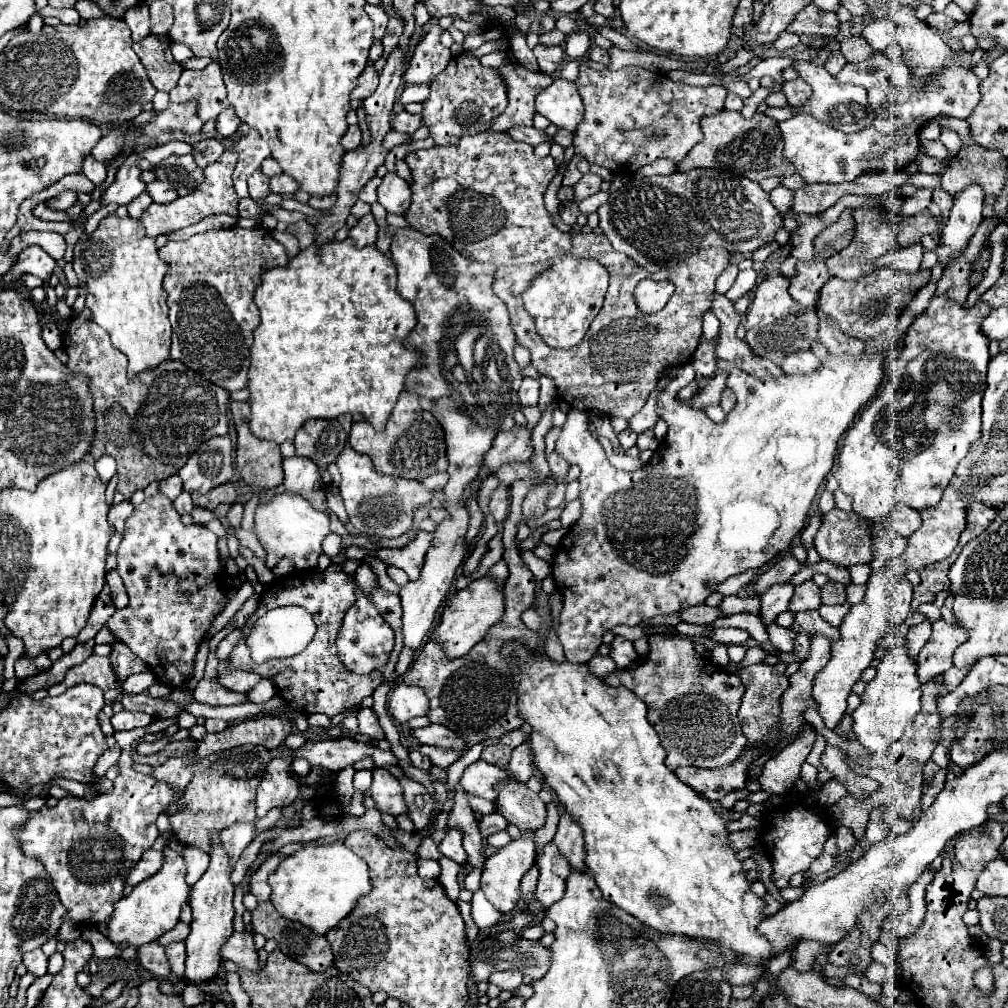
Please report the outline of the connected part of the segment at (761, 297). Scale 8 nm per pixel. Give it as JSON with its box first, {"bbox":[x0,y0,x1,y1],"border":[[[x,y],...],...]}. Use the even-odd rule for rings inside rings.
{"bbox":[746,276,818,364],"border":[[[784,276],[766,278],[754,292],[754,300],[748,308],[746,320],[746,342],[754,350],[754,354],[768,358],[774,364],[782,364],[786,354],[798,350],[810,350],[818,340],[818,316],[816,310],[806,310],[806,306],[798,306],[794,298],[788,294],[788,280]]]}

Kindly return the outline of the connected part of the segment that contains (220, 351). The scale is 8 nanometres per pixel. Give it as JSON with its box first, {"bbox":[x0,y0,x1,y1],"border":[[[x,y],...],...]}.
{"bbox":[158,228,288,392],"border":[[[222,228],[196,234],[184,242],[168,242],[158,250],[160,258],[168,264],[164,278],[164,290],[168,292],[168,318],[172,322],[172,350],[170,356],[190,366],[204,380],[214,382],[228,392],[242,390],[246,386],[246,374],[250,366],[252,332],[260,324],[260,312],[254,304],[254,290],[262,272],[276,266],[286,266],[288,258],[284,246],[278,244],[264,228]]]}

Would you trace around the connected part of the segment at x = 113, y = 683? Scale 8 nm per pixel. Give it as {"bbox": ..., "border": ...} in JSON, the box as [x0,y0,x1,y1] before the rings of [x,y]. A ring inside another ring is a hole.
{"bbox":[48,654,120,696],"border":[[[92,654],[82,664],[70,668],[68,674],[64,676],[64,680],[54,684],[52,688],[48,688],[48,692],[50,692],[50,696],[58,696],[58,694],[66,692],[68,688],[72,688],[76,684],[82,684],[82,682],[90,682],[90,684],[94,684],[94,686],[98,686],[102,690],[110,690],[110,688],[118,688],[120,686],[118,678],[114,674],[110,658]]]}

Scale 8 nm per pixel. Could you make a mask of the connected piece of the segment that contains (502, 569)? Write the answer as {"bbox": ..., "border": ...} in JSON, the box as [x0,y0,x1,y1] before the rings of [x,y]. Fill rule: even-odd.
{"bbox":[486,560,508,586],"border":[[[504,560],[496,562],[496,564],[488,570],[486,576],[488,576],[488,578],[494,578],[496,582],[502,582],[502,586],[504,586],[504,582],[506,582],[506,578],[508,578],[508,566],[506,566],[506,562],[504,562]]]}

